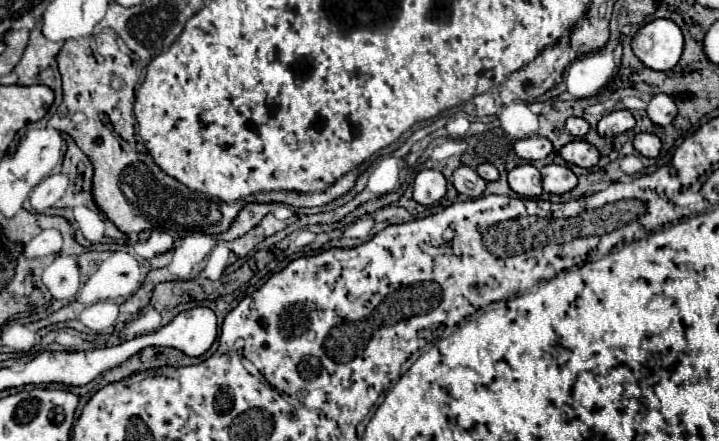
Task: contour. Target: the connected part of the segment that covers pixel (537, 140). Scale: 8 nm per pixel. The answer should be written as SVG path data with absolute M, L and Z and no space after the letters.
M542 136L522 138L522 140L516 140L514 152L518 154L518 158L530 160L530 162L542 160L552 152L552 142L548 138L542 138Z

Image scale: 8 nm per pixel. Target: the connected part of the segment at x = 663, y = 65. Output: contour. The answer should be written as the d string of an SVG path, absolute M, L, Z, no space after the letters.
M666 18L648 22L632 40L634 54L652 70L672 70L682 56L682 46L682 32Z

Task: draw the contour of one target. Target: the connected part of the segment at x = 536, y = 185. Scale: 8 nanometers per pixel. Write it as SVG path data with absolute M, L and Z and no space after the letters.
M522 164L508 172L510 188L526 198L536 198L542 194L542 176L534 164Z

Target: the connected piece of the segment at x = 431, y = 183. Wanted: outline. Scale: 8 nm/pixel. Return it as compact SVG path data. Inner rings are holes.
M422 170L414 180L414 200L422 206L438 202L446 194L446 178L438 170Z

